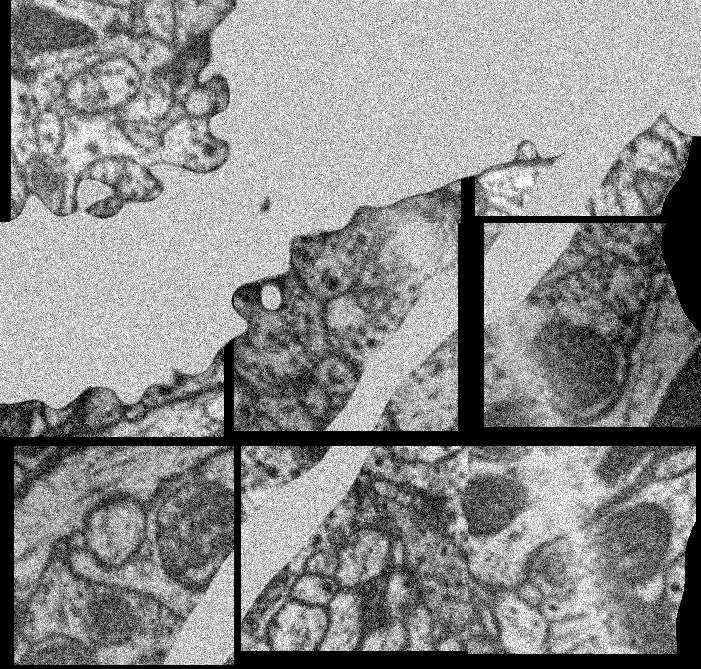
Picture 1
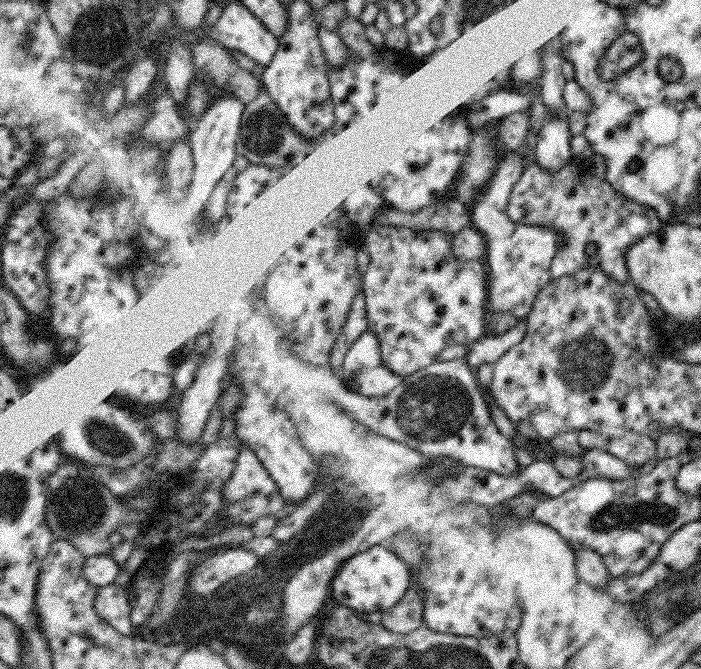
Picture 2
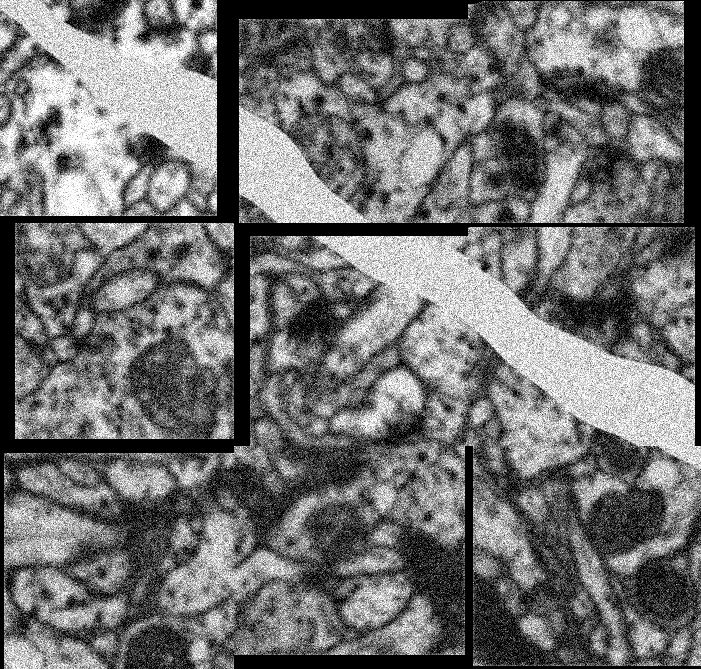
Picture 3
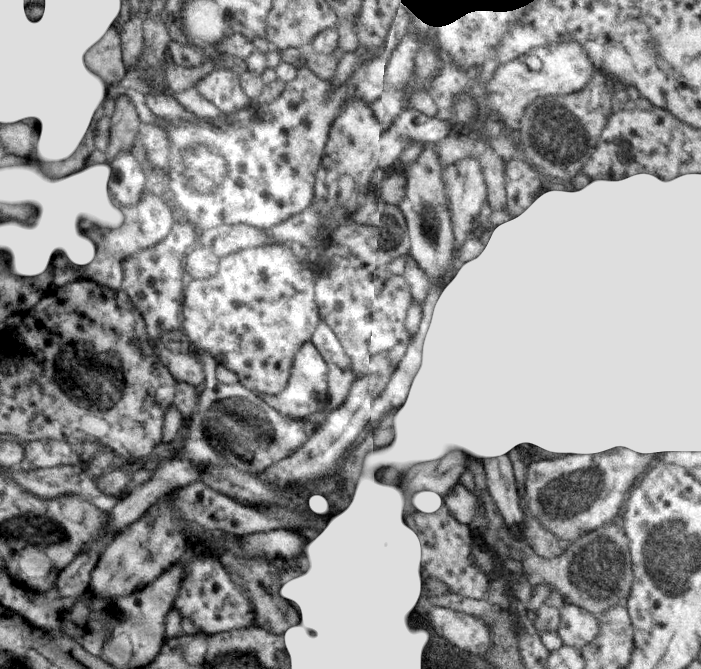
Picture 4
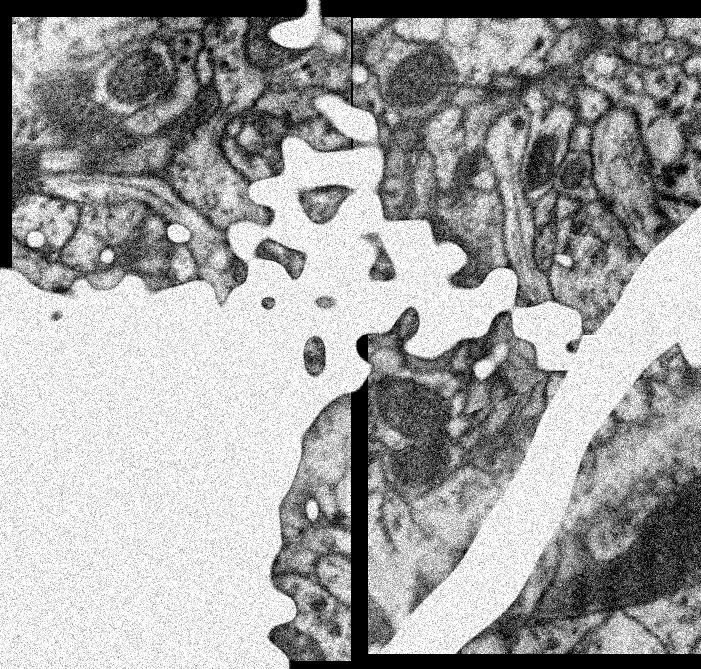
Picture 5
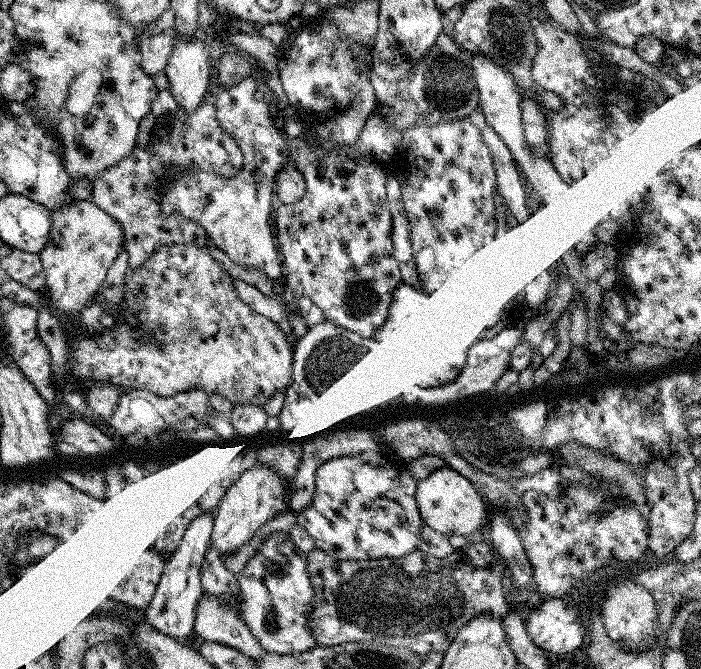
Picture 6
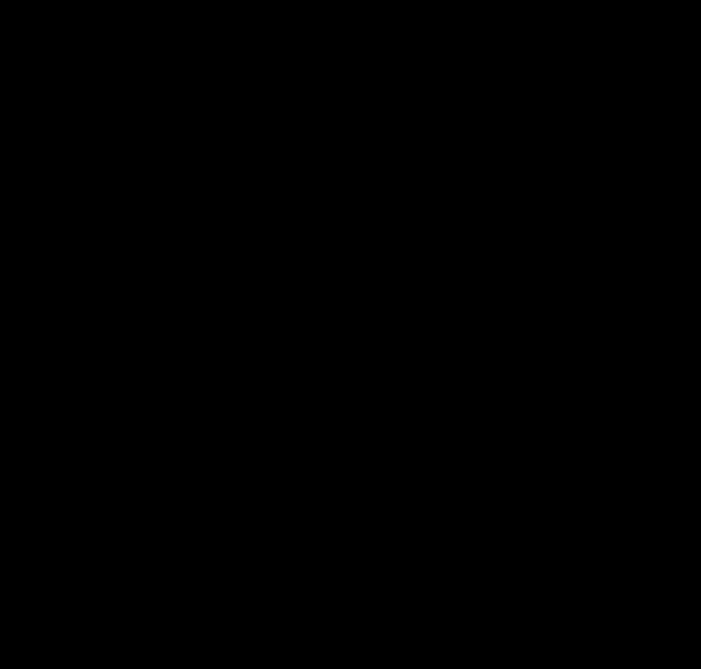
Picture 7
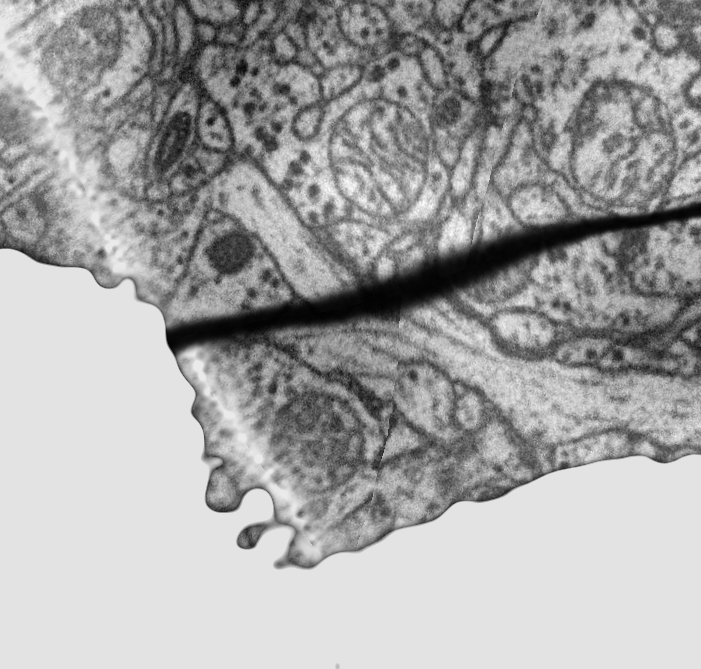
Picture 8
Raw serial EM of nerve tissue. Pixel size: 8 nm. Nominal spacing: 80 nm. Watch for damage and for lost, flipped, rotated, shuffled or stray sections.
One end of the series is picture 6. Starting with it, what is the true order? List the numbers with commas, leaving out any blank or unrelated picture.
6, 2, 4, 5, 3, 8, 1

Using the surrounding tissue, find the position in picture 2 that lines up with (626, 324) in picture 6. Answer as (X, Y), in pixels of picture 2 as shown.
(188, 384)

